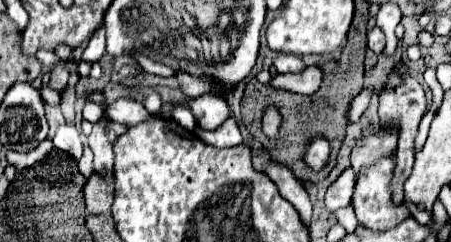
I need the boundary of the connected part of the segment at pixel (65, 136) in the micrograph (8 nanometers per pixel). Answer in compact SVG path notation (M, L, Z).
M60 125L52 141L56 149L74 155L74 159L82 157L82 139L80 139L80 131L74 125Z

